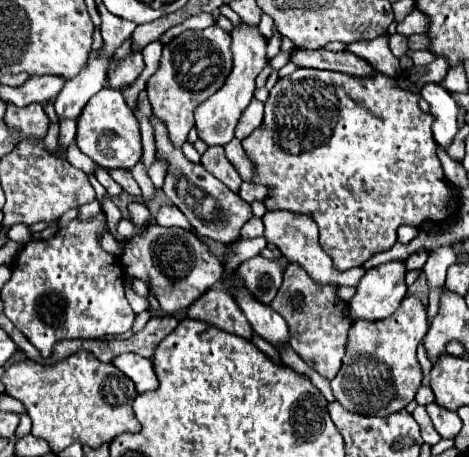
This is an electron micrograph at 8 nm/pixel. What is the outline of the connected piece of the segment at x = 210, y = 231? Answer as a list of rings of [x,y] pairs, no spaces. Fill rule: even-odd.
[[[151,118],[151,124],[155,128],[155,140],[157,140],[157,154],[169,162],[169,172],[163,184],[163,192],[169,198],[173,206],[177,206],[195,232],[199,236],[213,238],[221,244],[231,244],[235,238],[239,238],[239,232],[247,220],[251,220],[251,206],[243,202],[235,192],[231,192],[223,182],[213,178],[201,164],[189,162],[181,150],[177,150],[165,132],[165,124],[157,122],[157,118]]]

